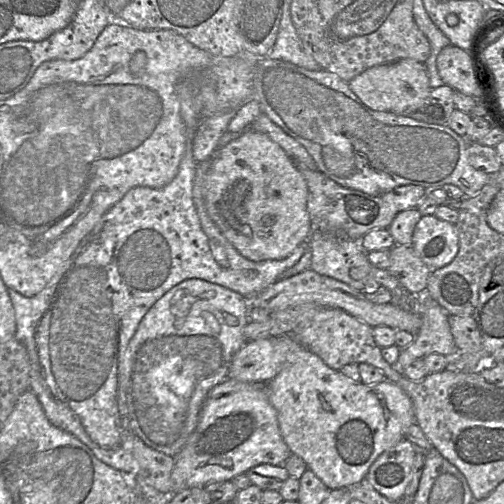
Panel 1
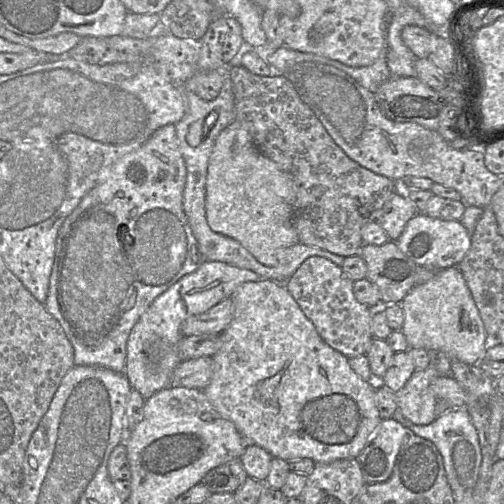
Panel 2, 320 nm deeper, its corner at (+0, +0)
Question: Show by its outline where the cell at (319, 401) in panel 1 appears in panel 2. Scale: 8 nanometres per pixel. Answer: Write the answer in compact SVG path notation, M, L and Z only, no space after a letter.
M269 279L244 282L230 296L233 302L233 318L228 327L220 334L221 346L212 356L212 373L207 386L203 389L214 408L231 421L248 443L254 443L272 457L285 461L309 458L316 464L327 464L335 460L357 458L361 450L378 429L382 419L375 403L374 380L363 380L349 365L349 358L330 347L319 335L314 324L306 317L298 303L286 289L285 283Z

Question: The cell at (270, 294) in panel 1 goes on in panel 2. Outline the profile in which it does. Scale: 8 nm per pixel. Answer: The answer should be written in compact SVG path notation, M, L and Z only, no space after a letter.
M230 297L204 313L187 317L180 326L182 337L200 334L221 334L233 318L233 302Z

